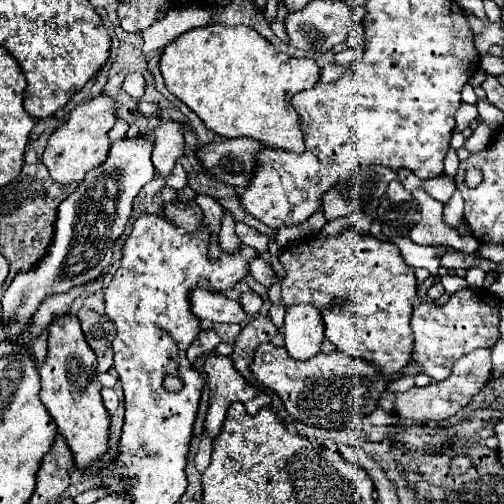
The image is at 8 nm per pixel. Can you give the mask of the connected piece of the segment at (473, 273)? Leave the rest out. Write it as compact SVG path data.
M482 268L480 270L468 270L466 272L466 282L468 282L470 288L480 288L482 282L484 282L484 276L486 276L486 272Z

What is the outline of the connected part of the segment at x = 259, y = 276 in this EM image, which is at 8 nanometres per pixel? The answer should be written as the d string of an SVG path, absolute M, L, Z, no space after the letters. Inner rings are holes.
M256 256L256 258L250 260L248 270L250 270L250 274L252 274L260 284L264 284L264 286L268 286L268 288L276 282L272 268L270 268L270 266L268 266L260 256Z

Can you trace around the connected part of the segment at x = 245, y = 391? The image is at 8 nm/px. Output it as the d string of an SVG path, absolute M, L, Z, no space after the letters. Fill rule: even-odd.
M210 354L204 362L204 372L208 376L208 388L210 388L210 408L208 408L208 414L206 414L206 422L204 422L204 430L214 438L220 434L220 428L222 428L222 422L224 422L224 416L226 416L226 410L232 402L242 402L250 415L254 415L262 407L270 404L270 396L264 392L260 392L256 386L248 384L242 374L234 368L232 364L232 358L230 356L220 356L220 354Z

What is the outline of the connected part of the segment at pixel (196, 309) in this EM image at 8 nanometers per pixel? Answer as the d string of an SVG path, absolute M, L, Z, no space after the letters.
M194 288L190 292L192 314L202 322L236 322L240 324L246 318L246 312L236 300L226 298L226 294L216 294L208 290Z

